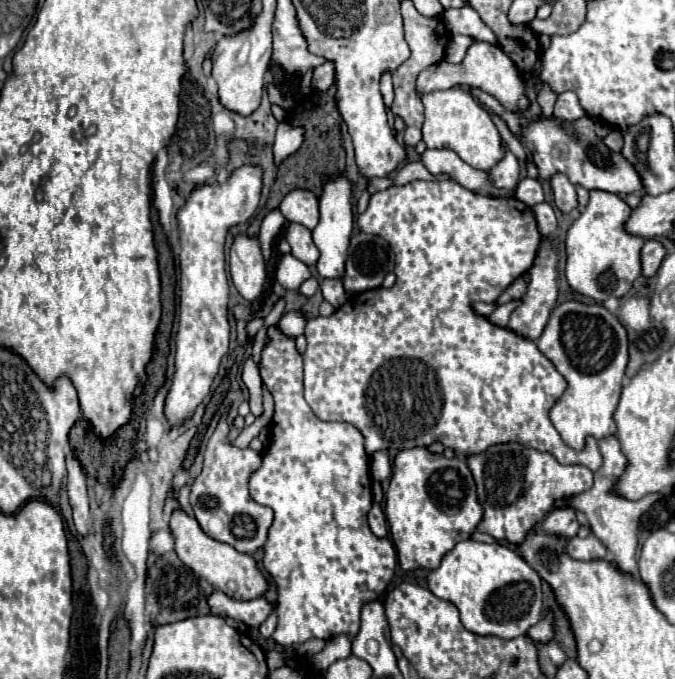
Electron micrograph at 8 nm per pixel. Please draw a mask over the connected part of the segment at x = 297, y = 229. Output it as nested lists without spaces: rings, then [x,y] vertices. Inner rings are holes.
[[[288,224],[284,238],[288,240],[290,248],[292,248],[292,256],[296,256],[298,260],[302,260],[304,264],[312,266],[316,264],[318,258],[318,248],[312,242],[312,232],[302,226],[302,224]]]

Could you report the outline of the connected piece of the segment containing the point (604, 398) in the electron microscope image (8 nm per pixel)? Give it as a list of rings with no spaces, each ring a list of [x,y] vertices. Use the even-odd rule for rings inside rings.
[[[566,300],[552,310],[536,344],[568,382],[568,388],[550,410],[550,420],[562,440],[570,448],[580,450],[584,448],[586,436],[600,440],[614,434],[616,422],[612,414],[620,400],[622,378],[628,364],[628,336],[620,320],[602,304]]]

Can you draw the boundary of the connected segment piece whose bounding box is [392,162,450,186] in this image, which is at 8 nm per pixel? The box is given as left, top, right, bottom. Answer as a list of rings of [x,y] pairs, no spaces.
[[[408,162],[408,164],[404,164],[402,168],[396,170],[396,174],[392,174],[392,178],[394,178],[394,184],[398,184],[398,186],[408,184],[412,180],[446,180],[446,178],[450,180],[448,174],[438,174],[438,176],[430,174],[420,162]]]

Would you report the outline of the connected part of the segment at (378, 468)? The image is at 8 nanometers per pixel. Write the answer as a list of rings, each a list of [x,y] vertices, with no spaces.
[[[375,452],[372,454],[370,472],[372,472],[372,478],[378,480],[378,482],[382,482],[384,478],[390,476],[390,460],[388,460],[386,452]]]

